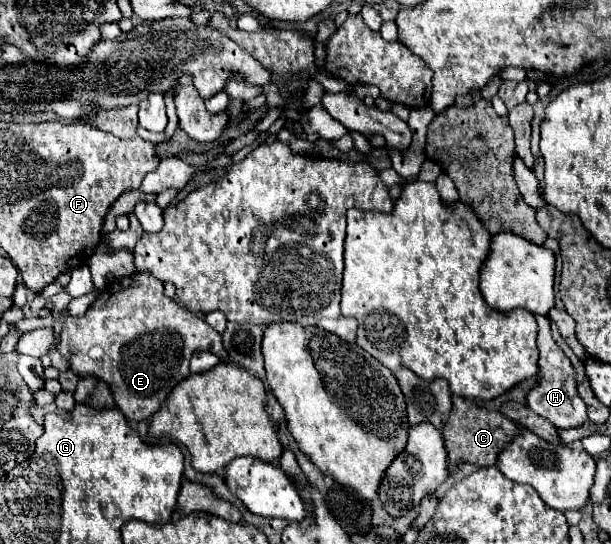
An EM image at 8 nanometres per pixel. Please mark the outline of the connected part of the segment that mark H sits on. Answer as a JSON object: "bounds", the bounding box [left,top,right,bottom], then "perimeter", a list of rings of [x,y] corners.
{"bounds":[527,315,587,429],"perimeter":[[[535,315],[535,317],[537,317],[537,325],[539,325],[539,337],[537,337],[537,345],[539,345],[539,381],[527,393],[527,407],[533,413],[537,413],[537,415],[545,417],[547,421],[551,421],[559,429],[569,429],[569,427],[583,425],[587,421],[587,409],[585,409],[583,399],[577,393],[575,367],[569,361],[569,357],[561,351],[561,347],[555,343],[555,339],[551,337],[549,317],[543,317],[543,315]]]}

